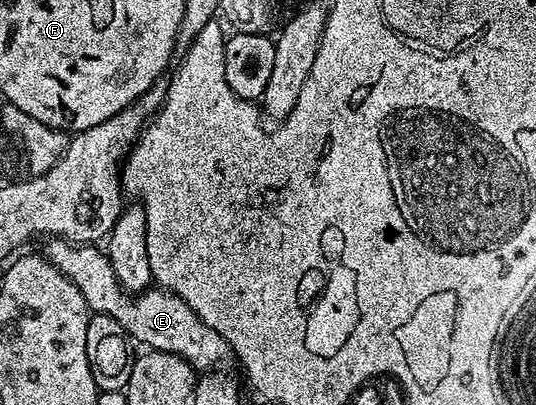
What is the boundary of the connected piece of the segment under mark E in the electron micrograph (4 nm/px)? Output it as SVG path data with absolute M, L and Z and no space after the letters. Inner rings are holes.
M58 238L48 239L46 244L47 261L57 266L57 270L61 270L61 274L65 274L65 278L69 278L69 282L81 290L81 298L85 298L88 309L92 313L100 312L117 318L136 345L143 344L139 346L153 352L173 352L185 358L185 362L189 362L189 366L199 374L223 370L228 367L227 363L232 363L233 353L225 338L221 338L213 326L207 326L175 292L152 286L132 294L113 272L113 266L102 247L72 244L69 240Z

